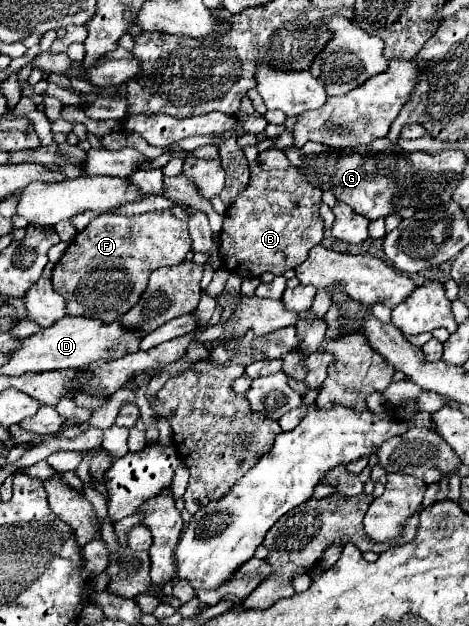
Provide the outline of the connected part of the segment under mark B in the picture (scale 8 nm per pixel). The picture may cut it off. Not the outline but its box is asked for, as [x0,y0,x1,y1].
[219,149,323,277]

